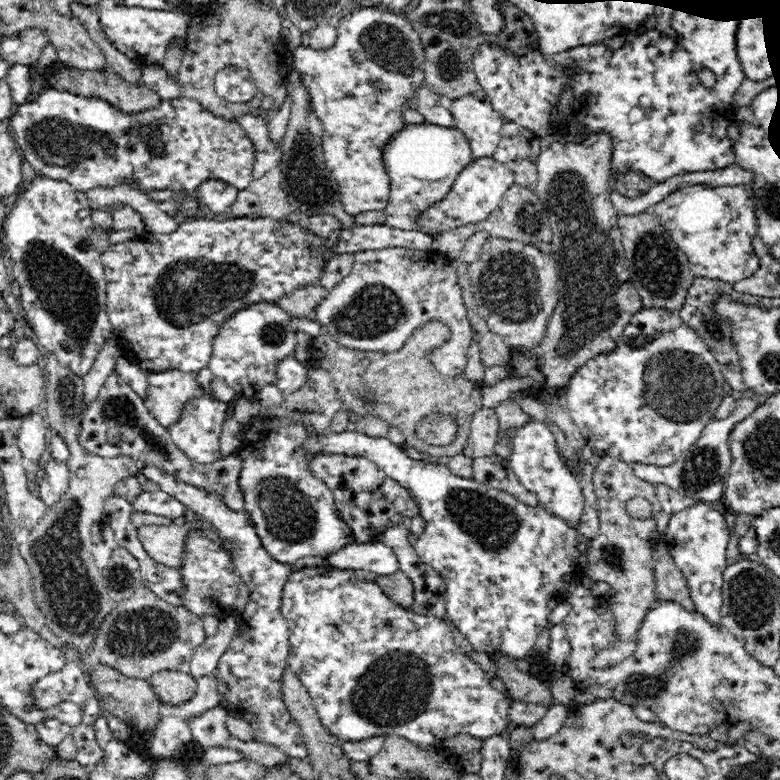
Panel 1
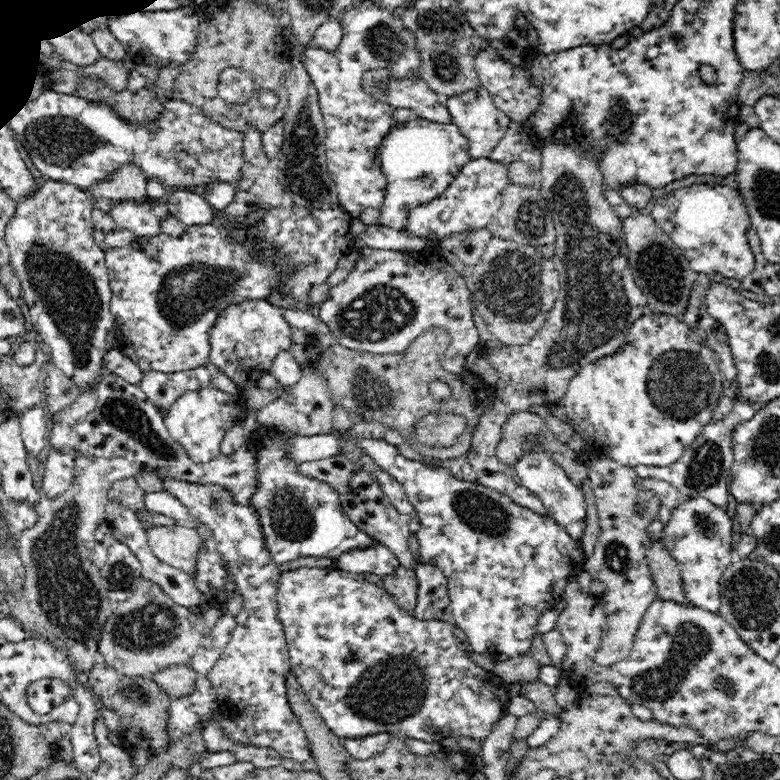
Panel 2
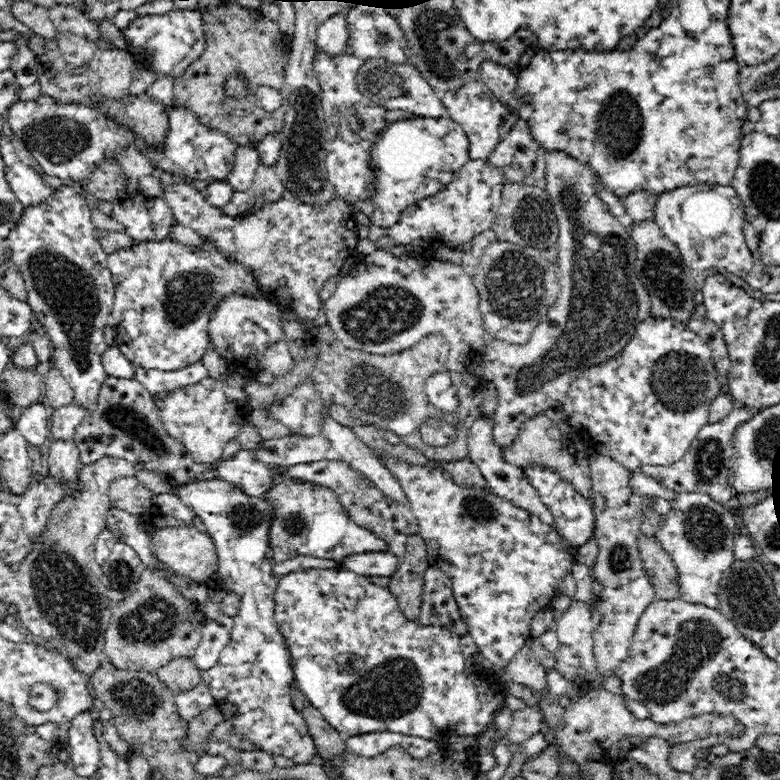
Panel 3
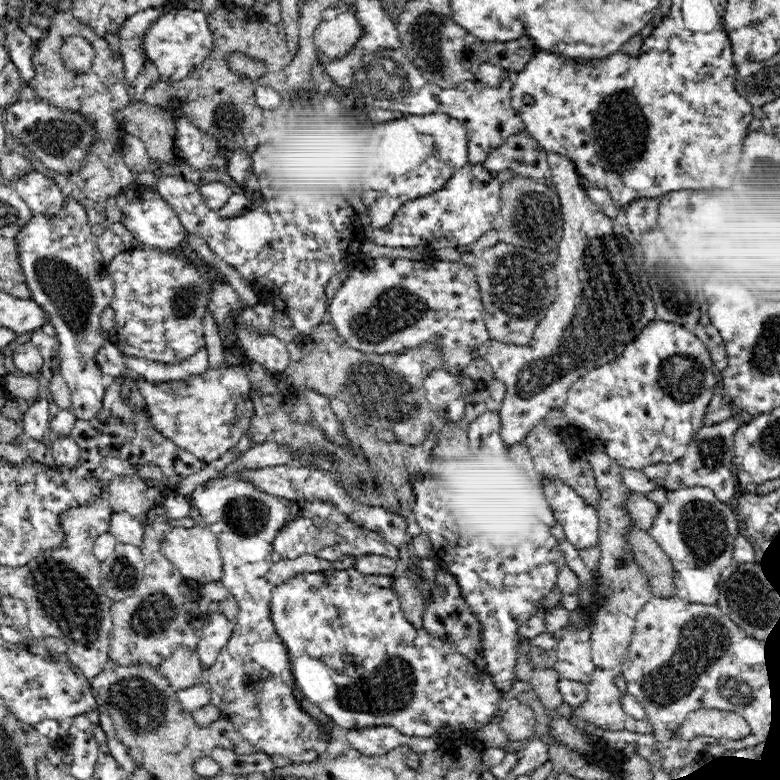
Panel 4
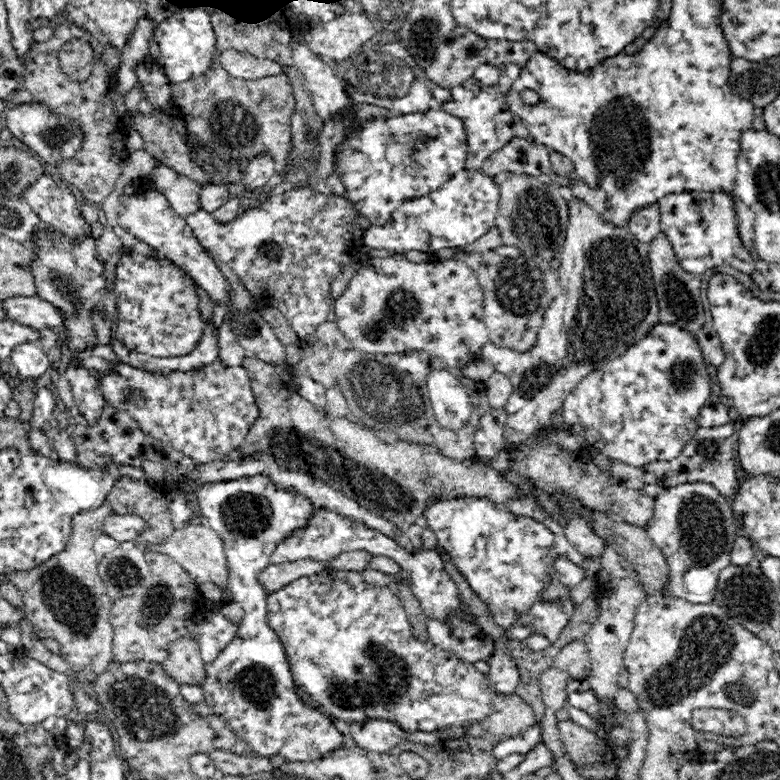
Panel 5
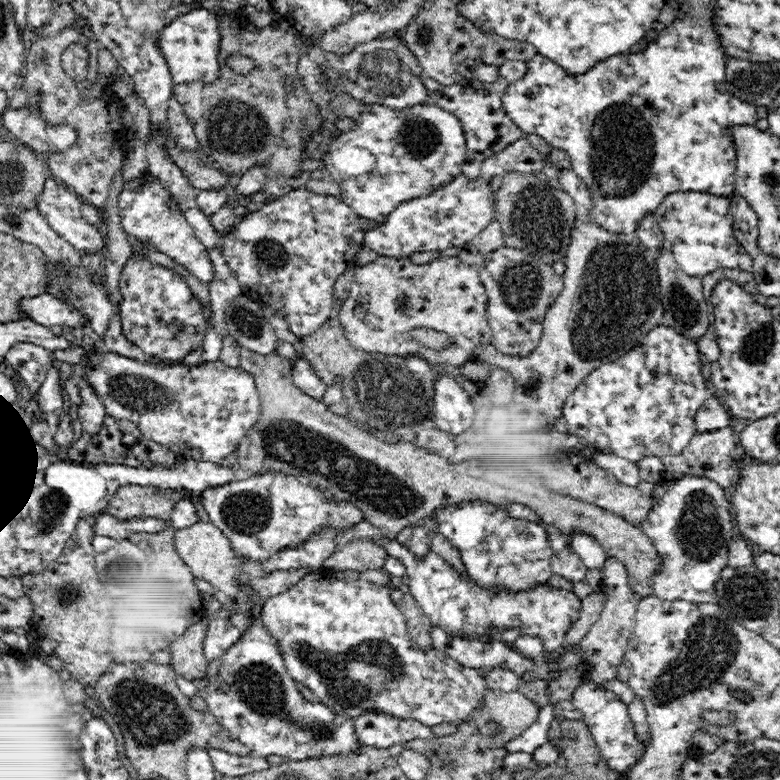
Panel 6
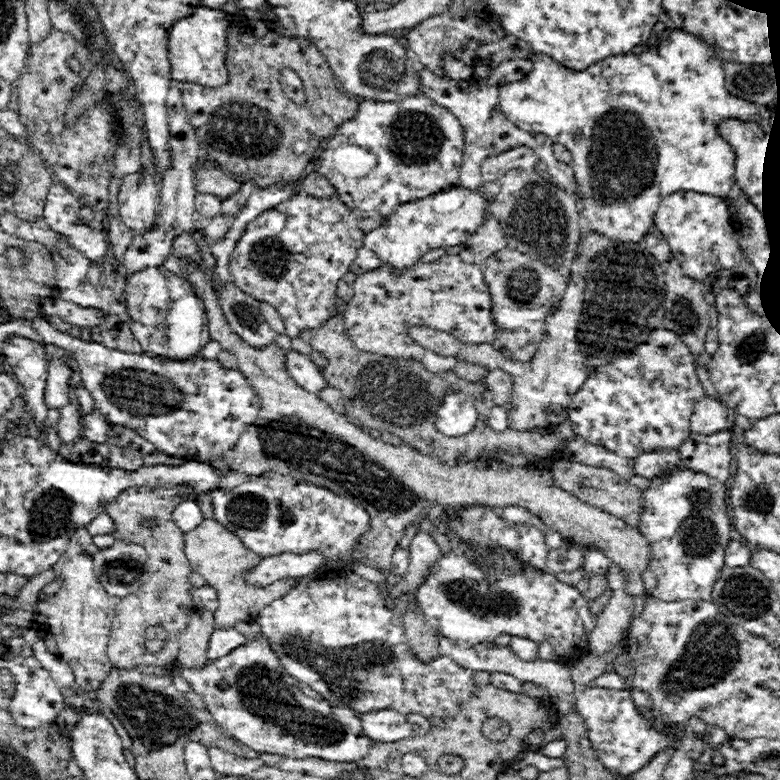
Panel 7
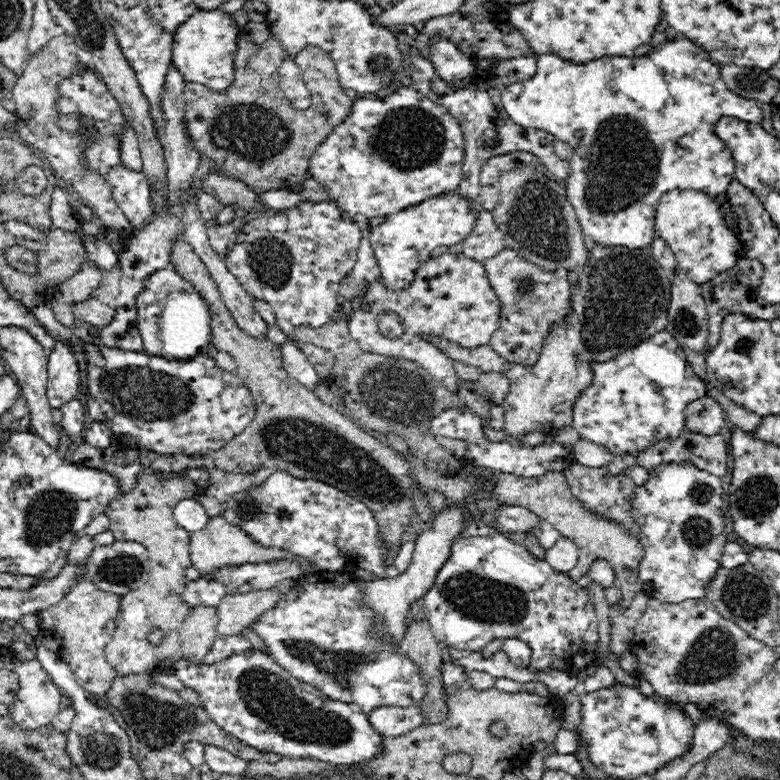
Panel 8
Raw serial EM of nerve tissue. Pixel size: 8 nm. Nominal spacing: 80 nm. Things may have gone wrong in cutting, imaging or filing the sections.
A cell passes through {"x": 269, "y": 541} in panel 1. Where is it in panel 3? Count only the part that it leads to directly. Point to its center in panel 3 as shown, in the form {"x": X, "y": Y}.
{"x": 308, "y": 520}

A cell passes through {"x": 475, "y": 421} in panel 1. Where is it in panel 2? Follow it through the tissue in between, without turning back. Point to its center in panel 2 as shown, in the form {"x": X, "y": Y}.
{"x": 598, "y": 302}

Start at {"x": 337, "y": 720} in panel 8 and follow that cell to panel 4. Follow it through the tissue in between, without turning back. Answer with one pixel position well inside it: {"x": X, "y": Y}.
{"x": 252, "y": 683}

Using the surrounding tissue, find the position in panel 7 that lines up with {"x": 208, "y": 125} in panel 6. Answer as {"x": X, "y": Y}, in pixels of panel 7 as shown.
{"x": 208, "y": 125}

